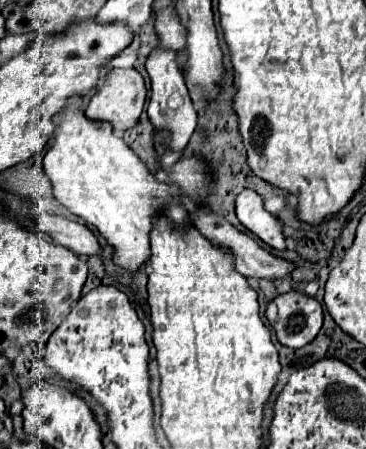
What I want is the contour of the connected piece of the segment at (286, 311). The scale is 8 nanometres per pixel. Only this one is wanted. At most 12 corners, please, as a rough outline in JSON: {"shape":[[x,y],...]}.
{"shape":[[287,292],[269,302],[265,318],[283,346],[313,342],[323,308]]}

